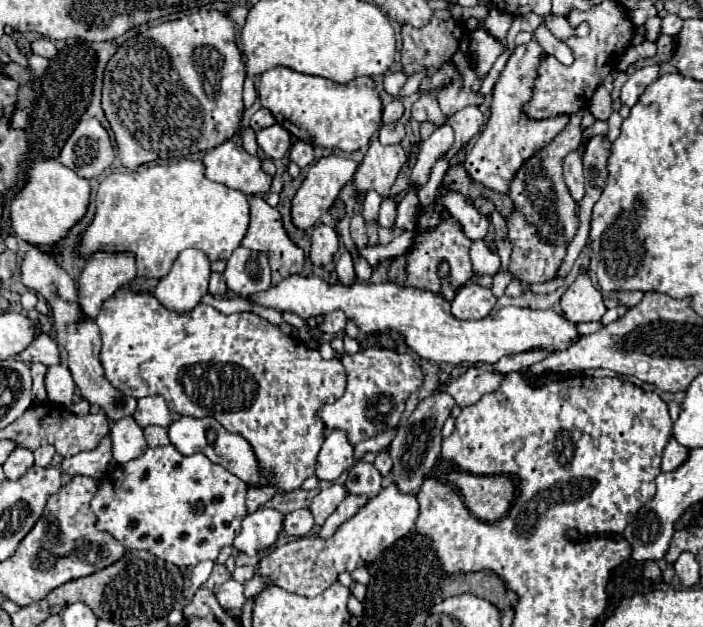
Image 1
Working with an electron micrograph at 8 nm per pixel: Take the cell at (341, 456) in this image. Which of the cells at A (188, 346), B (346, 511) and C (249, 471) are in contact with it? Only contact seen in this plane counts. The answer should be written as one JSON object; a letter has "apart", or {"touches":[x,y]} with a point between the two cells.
{"A":{"touches":[317,455]},"B":"apart","C":"apart"}

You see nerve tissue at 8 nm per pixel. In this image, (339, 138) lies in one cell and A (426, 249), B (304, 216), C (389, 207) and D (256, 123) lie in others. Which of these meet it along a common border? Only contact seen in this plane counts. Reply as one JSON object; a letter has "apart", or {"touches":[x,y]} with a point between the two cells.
{"A":"apart","B":{"touches":[342,153]},"C":"apart","D":{"touches":[271,113]}}

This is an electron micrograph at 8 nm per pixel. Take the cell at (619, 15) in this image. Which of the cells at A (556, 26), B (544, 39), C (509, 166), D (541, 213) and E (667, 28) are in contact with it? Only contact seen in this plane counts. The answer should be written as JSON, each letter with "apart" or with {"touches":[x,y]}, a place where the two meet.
{"A":{"touches":[570,24]},"B":{"touches":[571,54]},"C":{"touches":[531,97]},"D":{"touches":[578,110]},"E":"apart"}

